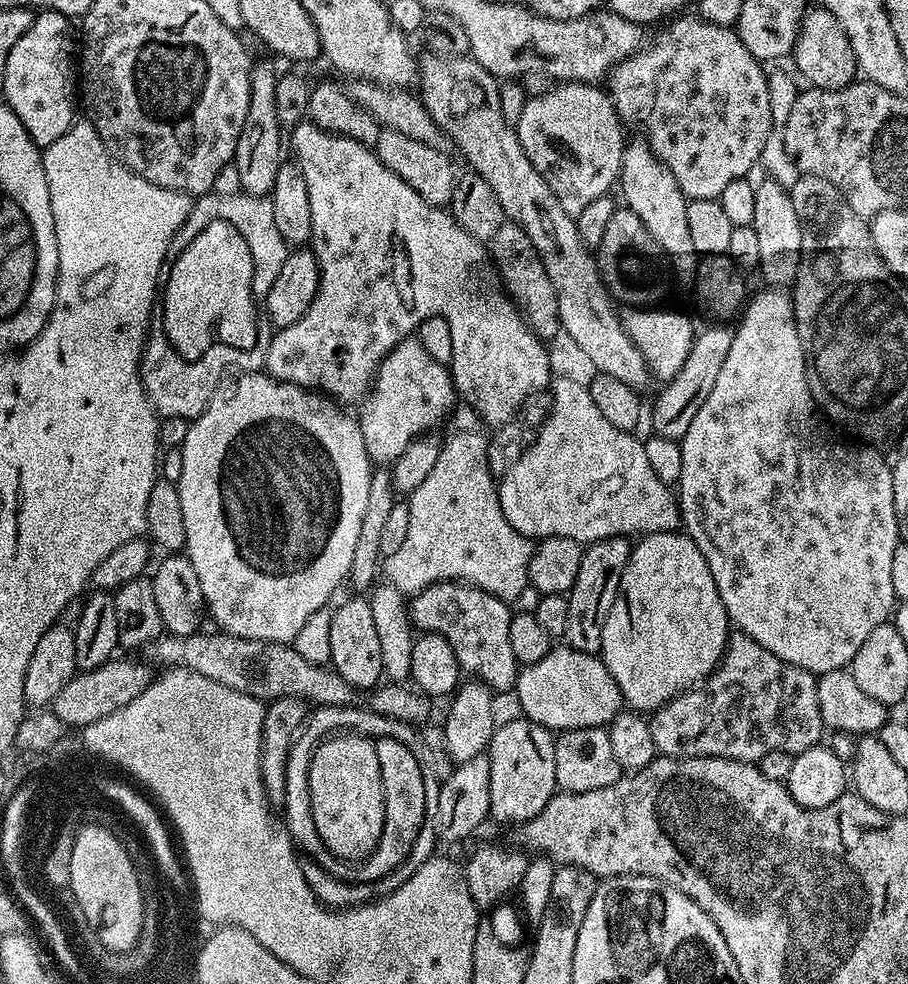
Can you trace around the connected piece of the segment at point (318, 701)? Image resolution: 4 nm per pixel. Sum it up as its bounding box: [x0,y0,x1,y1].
[146,632,359,706]

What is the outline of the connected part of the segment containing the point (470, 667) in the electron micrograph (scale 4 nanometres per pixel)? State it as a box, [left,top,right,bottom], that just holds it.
[410,580,518,694]

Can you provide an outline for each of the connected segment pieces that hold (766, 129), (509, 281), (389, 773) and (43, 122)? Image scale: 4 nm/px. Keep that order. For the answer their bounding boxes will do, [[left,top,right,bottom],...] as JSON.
[[606,14,774,200],[490,222,562,342],[282,720,434,910],[2,11,78,150]]

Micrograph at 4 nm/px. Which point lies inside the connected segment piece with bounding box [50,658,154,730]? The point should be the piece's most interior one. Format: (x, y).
(89, 696)

